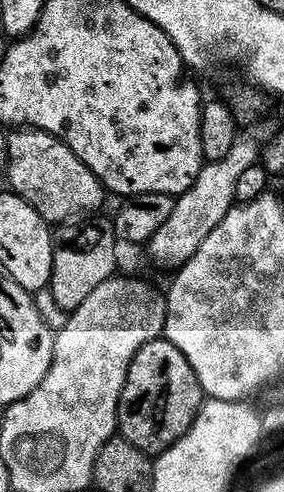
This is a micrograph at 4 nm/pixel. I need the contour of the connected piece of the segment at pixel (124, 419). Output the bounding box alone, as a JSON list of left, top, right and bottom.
[115,336,204,456]

